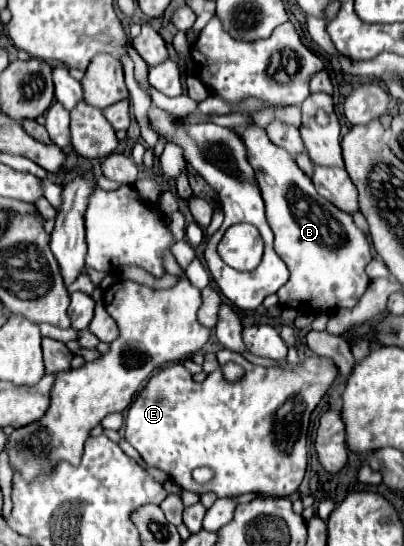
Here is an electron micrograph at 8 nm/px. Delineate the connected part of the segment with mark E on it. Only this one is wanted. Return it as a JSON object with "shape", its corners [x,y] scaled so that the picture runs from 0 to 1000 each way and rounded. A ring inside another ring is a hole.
{"shape":[[[540,641],[535,659],[545,674],[520,681],[495,703],[475,696],[475,685],[450,667],[421,667],[391,678],[317,747],[307,802],[347,828],[366,853],[421,868],[426,879],[455,897],[485,905],[530,901],[540,912],[609,901],[634,901],[649,908],[723,908],[738,897],[762,850],[757,795],[767,758],[827,700],[837,685],[832,667],[802,652],[762,652],[743,667],[703,663],[698,670],[653,674],[619,667],[589,645],[569,641]],[[564,663],[604,674],[604,689],[594,696],[564,700],[554,692],[550,670]],[[490,853],[515,853],[530,864],[530,875],[515,886],[490,886],[475,875],[475,861]]]}

